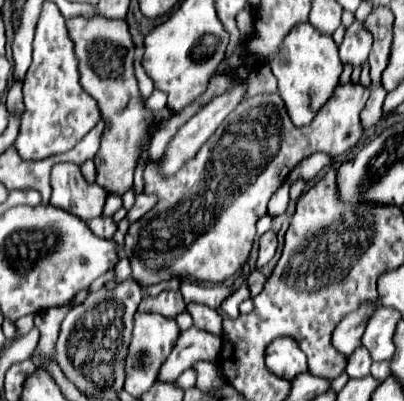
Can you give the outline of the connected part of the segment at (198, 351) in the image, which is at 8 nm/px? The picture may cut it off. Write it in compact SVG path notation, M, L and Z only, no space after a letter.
M193 326L185 332L181 332L179 342L175 344L175 348L169 354L169 358L165 360L165 364L161 366L159 380L165 380L165 382L177 380L183 370L191 368L195 362L201 362L201 360L217 362L217 358L221 354L221 346L223 346L221 338L207 336L207 332L201 328Z

